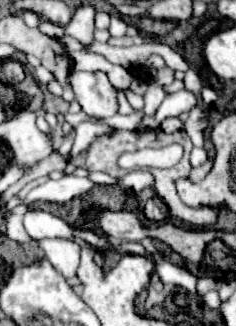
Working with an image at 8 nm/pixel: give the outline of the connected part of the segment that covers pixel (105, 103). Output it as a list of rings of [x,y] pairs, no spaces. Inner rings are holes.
[[[74,72],[72,74],[72,88],[76,94],[76,100],[80,102],[82,110],[90,116],[96,118],[110,118],[118,112],[118,102],[116,102],[116,90],[108,82],[106,72]]]

